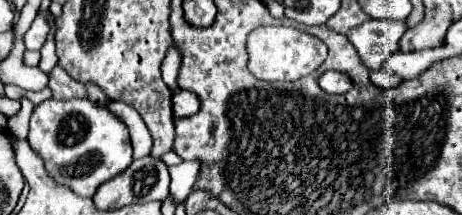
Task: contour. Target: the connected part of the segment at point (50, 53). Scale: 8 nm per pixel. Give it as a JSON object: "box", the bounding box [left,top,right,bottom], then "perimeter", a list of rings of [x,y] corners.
{"box":[40,16,56,74],"perimeter":[[[50,16],[50,24],[52,24],[50,38],[48,38],[48,42],[44,44],[44,48],[42,48],[42,60],[40,60],[40,68],[42,68],[46,74],[56,66],[56,54],[54,54],[54,42],[52,42],[52,34],[54,34],[54,16]]]}

